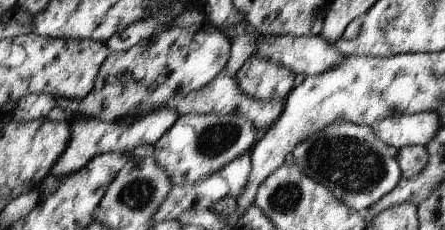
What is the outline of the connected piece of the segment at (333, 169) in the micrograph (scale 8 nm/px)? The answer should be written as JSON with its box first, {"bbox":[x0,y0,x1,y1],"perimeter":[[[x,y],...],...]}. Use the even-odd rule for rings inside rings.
{"bbox":[292,122,404,213],"perimeter":[[[353,122],[332,123],[308,135],[294,147],[292,154],[294,164],[303,174],[328,187],[350,210],[360,213],[393,192],[404,176],[397,147],[382,142],[372,127]]]}

